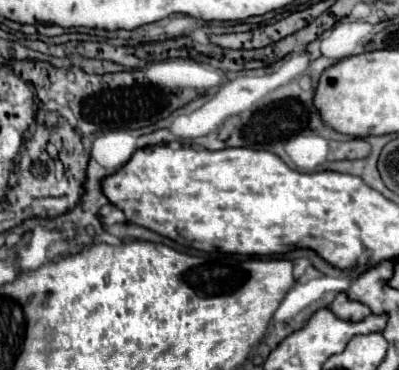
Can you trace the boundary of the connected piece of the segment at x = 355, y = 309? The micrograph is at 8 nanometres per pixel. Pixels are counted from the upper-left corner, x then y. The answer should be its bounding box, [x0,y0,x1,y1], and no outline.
[331,293,371,323]

